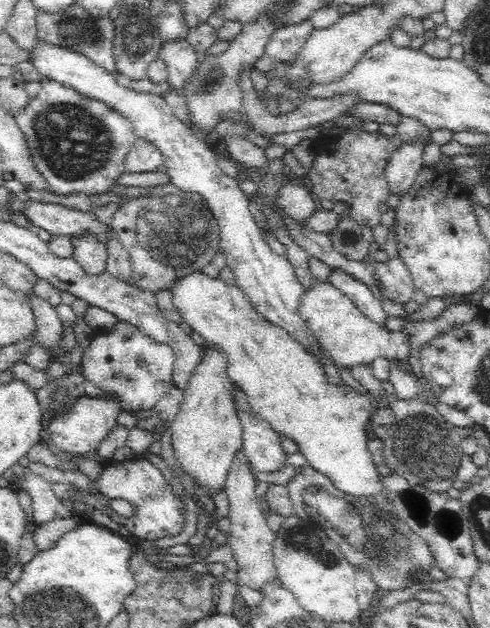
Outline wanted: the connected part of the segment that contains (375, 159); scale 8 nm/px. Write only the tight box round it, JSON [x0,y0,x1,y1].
[306,127,394,227]

